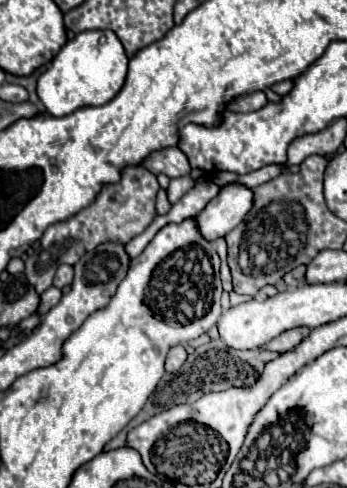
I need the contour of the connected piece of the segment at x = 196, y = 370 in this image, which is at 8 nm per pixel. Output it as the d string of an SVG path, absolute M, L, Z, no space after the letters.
M214 338L210 340L208 344L196 348L194 354L188 356L188 360L184 362L184 366L176 372L176 374L164 374L164 378L160 380L160 384L156 386L156 390L152 392L152 396L148 398L148 402L144 404L144 408L138 412L136 418L132 418L128 422L128 426L118 434L114 436L114 440L110 440L106 444L104 450L112 450L112 448L122 448L126 444L126 434L136 428L138 424L142 424L144 420L164 412L164 410L170 410L174 406L178 406L180 402L184 402L192 392L222 392L226 388L250 388L254 386L254 380L258 380L258 376L262 374L262 368L266 368L266 364L270 360L276 360L280 354L278 352L270 352L270 350L232 350L232 348L226 348L226 344L222 344L220 338Z

